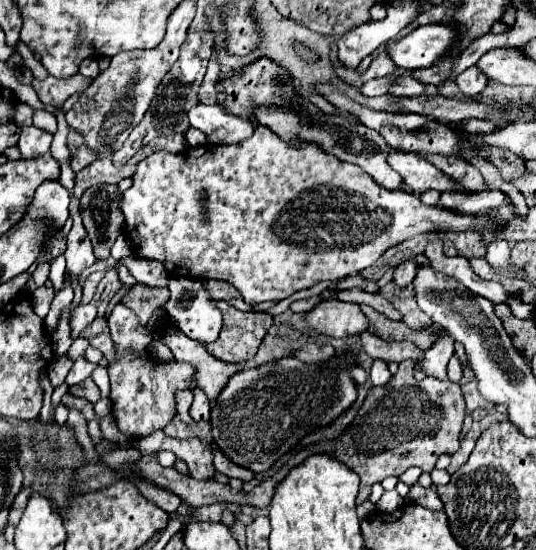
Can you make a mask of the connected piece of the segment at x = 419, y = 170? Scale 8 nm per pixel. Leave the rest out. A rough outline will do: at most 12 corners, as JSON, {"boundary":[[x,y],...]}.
{"boundary":[[389,152],[389,164],[415,194],[467,192],[419,154]]}

